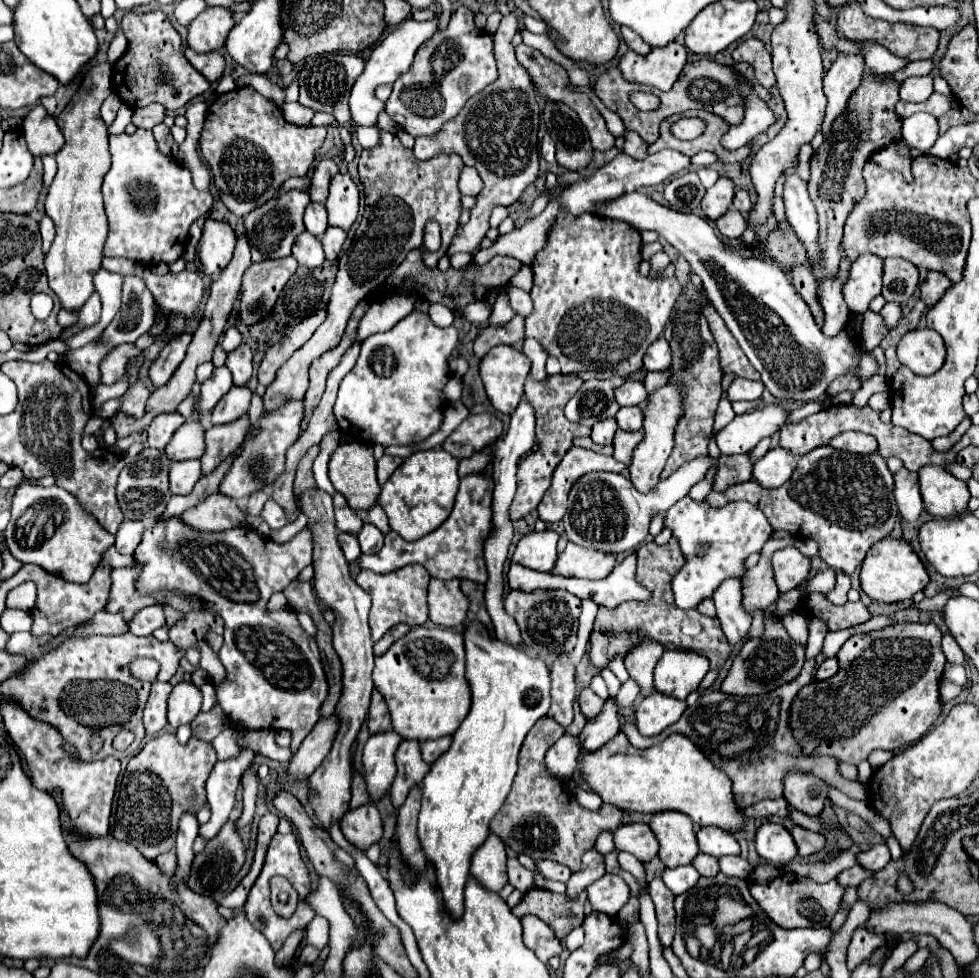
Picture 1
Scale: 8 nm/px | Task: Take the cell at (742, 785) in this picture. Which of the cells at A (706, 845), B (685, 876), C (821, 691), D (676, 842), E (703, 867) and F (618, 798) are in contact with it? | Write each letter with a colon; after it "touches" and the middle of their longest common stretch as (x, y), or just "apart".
A: apart
B: apart
C: touches (793, 733)
D: apart
E: apart
F: touches (713, 764)

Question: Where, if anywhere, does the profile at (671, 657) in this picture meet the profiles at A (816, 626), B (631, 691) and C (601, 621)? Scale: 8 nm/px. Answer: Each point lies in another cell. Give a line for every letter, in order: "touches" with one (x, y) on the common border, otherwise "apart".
A: apart
B: apart
C: touches (679, 648)

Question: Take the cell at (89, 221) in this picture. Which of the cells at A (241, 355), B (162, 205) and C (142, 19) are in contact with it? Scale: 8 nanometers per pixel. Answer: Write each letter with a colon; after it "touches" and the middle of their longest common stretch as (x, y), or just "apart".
A: apart
B: touches (103, 197)
C: touches (111, 78)

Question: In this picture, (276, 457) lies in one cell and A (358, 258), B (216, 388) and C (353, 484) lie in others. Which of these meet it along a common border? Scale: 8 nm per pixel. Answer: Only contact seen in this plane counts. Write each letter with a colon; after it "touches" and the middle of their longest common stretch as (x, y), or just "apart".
A: touches (280, 404)
B: apart
C: apart

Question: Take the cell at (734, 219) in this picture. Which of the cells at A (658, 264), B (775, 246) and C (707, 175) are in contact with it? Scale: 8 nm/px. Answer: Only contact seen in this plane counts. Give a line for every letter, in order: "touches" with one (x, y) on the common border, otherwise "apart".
A: apart
B: apart
C: apart

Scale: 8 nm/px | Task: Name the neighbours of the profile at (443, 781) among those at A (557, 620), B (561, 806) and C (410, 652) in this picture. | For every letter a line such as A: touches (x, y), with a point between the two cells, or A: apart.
A: touches (537, 656)
B: touches (511, 787)
C: touches (467, 682)

